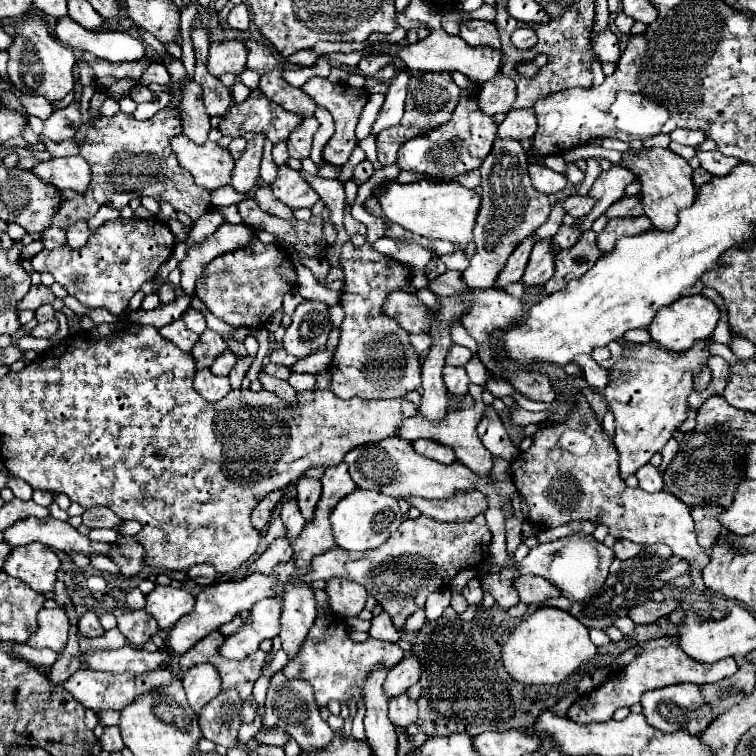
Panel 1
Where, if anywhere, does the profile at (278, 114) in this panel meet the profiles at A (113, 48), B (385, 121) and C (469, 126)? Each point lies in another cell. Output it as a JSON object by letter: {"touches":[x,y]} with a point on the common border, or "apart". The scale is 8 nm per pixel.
{"A":"apart","B":"apart","C":"apart"}

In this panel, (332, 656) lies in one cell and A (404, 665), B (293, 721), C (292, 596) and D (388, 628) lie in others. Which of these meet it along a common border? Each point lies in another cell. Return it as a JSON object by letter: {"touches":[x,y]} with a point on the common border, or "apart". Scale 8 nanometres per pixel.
{"A":{"touches":[398,661]},"B":{"touches":[305,683]},"C":{"touches":[312,625]},"D":{"touches":[382,640]}}

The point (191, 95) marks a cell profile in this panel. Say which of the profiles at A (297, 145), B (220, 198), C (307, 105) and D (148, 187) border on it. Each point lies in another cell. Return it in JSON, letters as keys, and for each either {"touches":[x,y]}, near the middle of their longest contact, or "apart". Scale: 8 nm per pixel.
{"A":"apart","B":"apart","C":"apart","D":{"touches":[182,119]}}

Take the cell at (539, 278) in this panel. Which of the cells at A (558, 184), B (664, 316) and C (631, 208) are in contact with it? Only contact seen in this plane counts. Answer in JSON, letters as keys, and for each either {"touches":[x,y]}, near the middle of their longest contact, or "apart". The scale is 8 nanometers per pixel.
{"A":"apart","B":"apart","C":"apart"}

